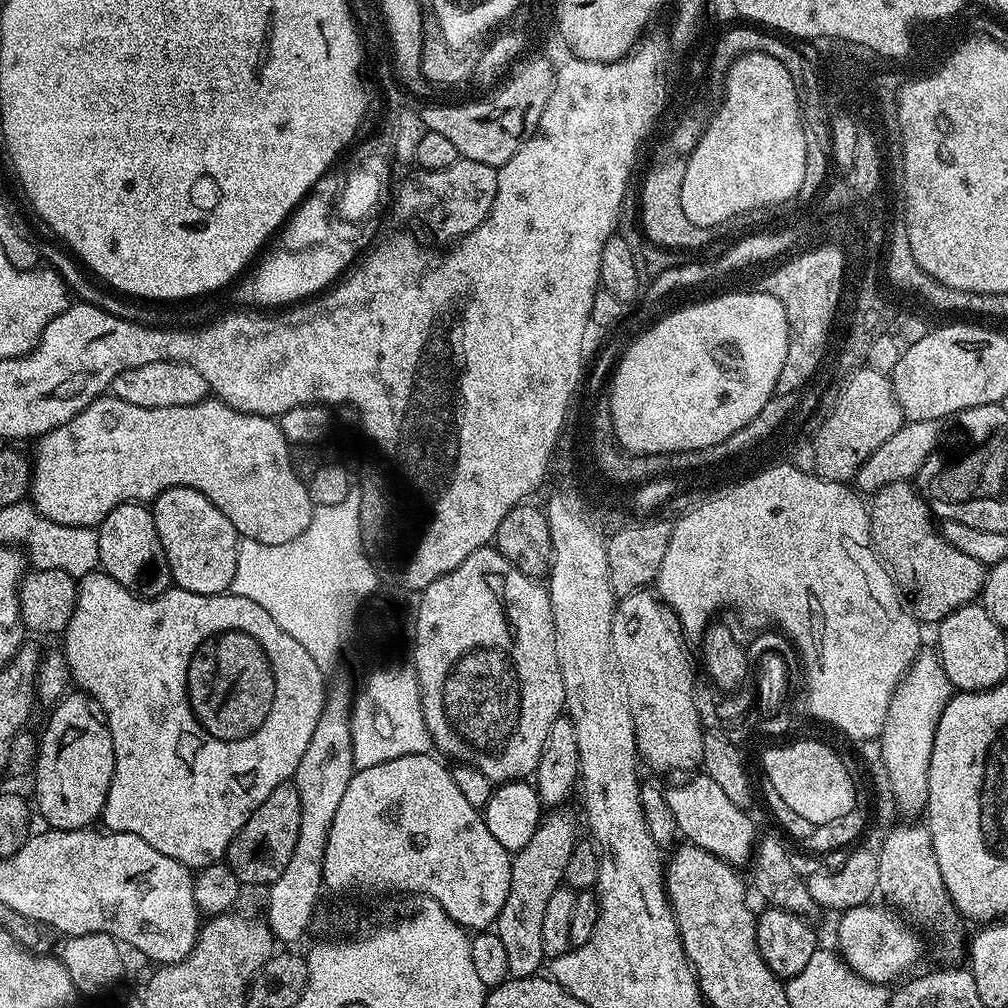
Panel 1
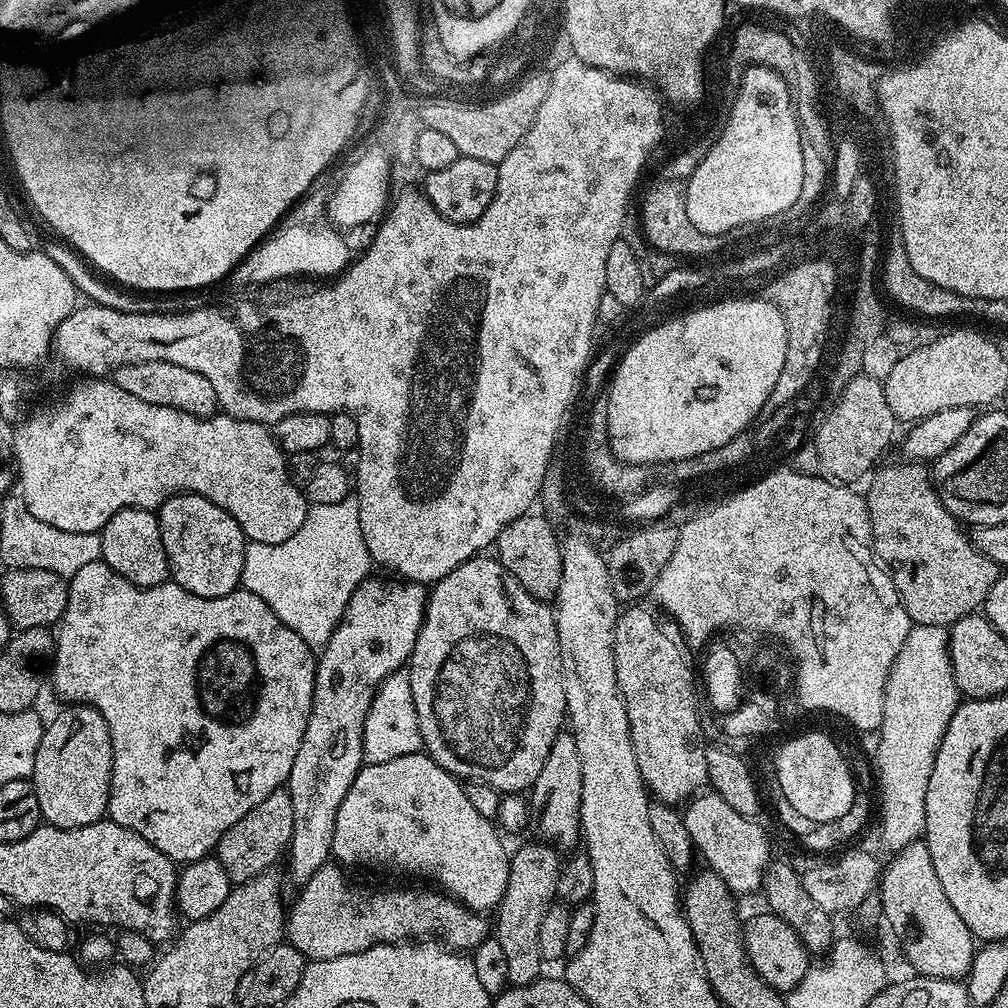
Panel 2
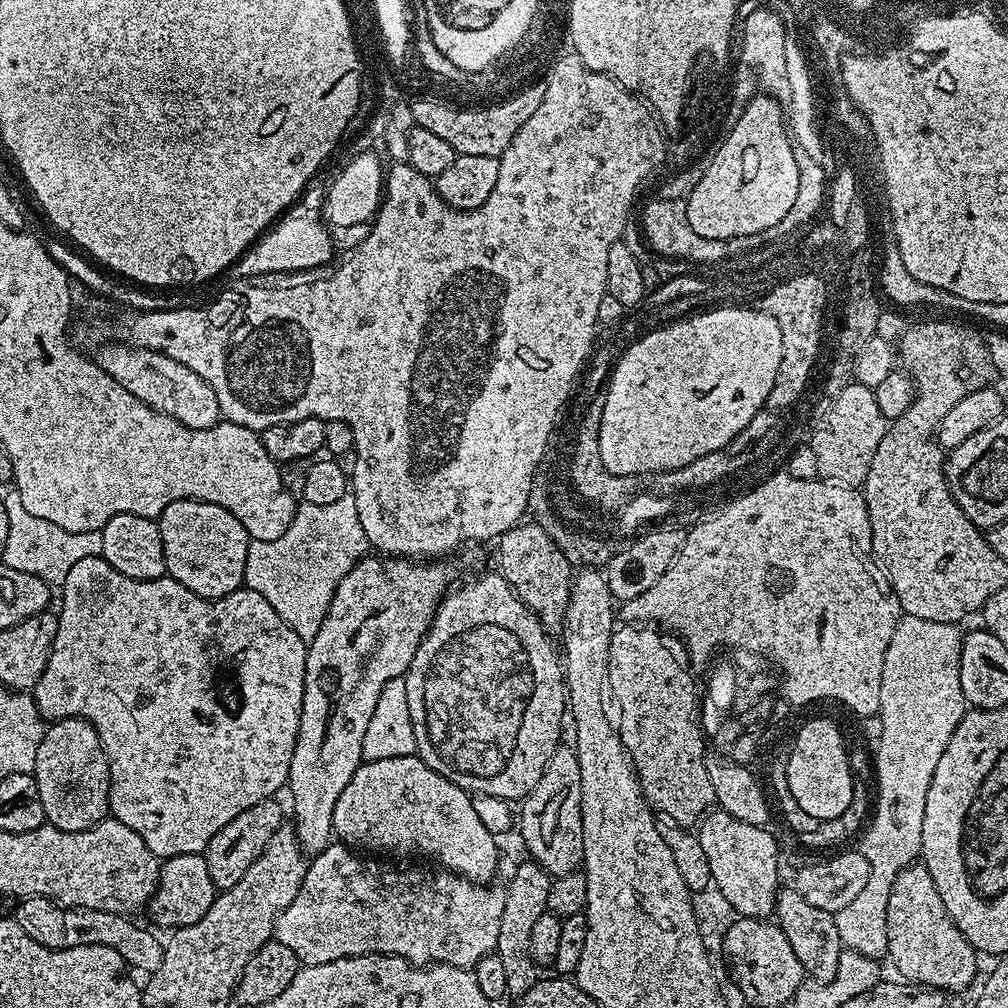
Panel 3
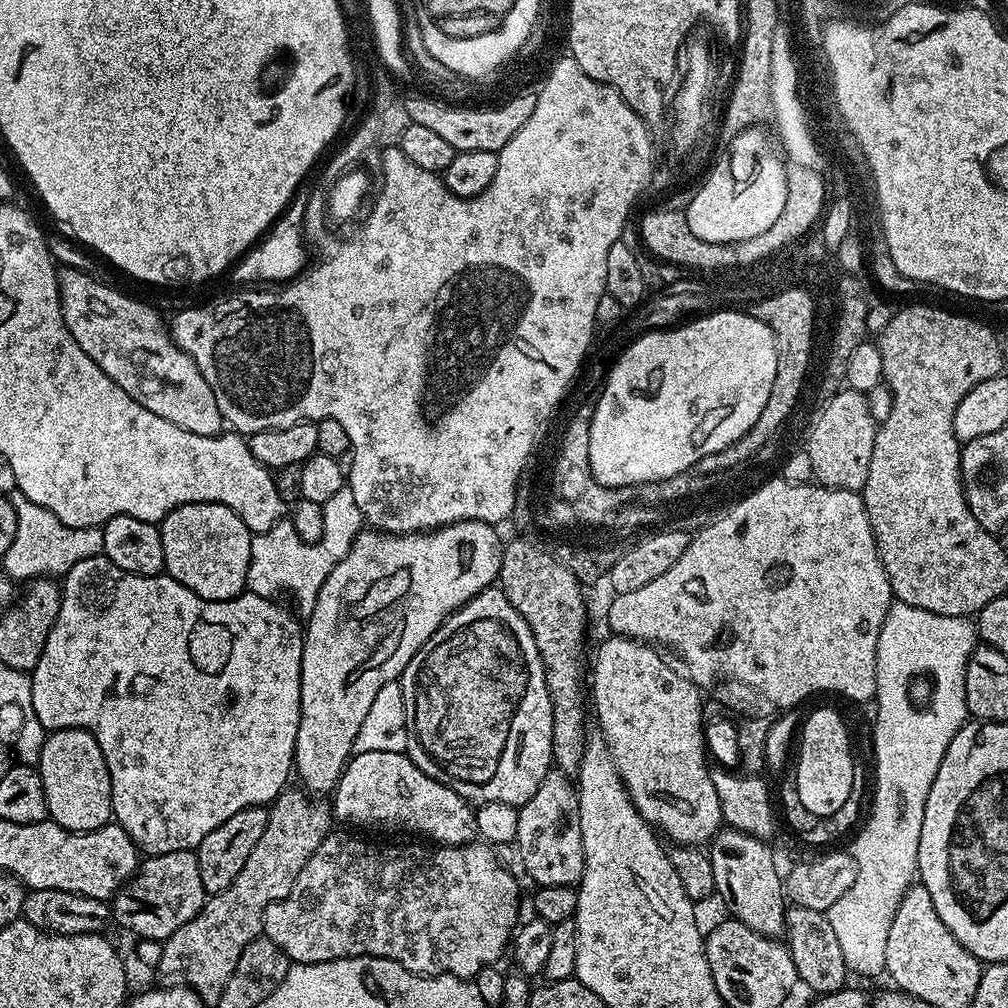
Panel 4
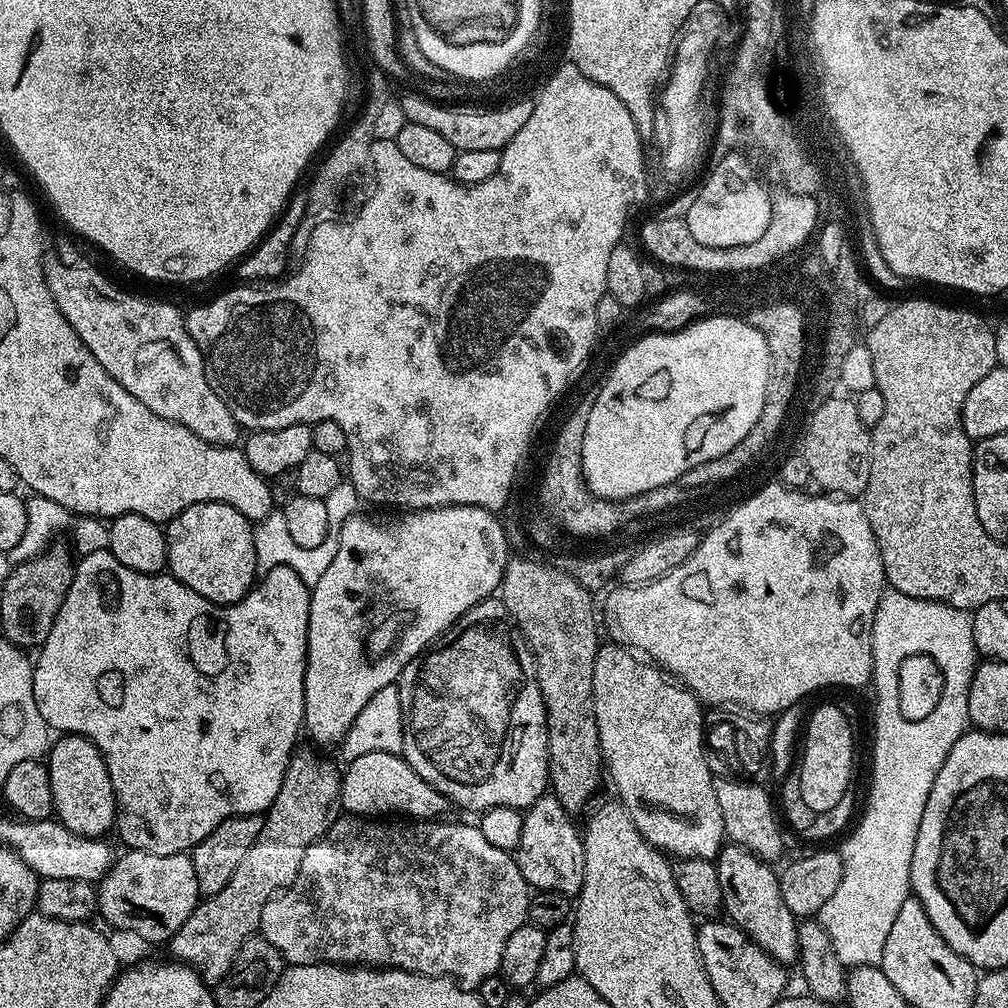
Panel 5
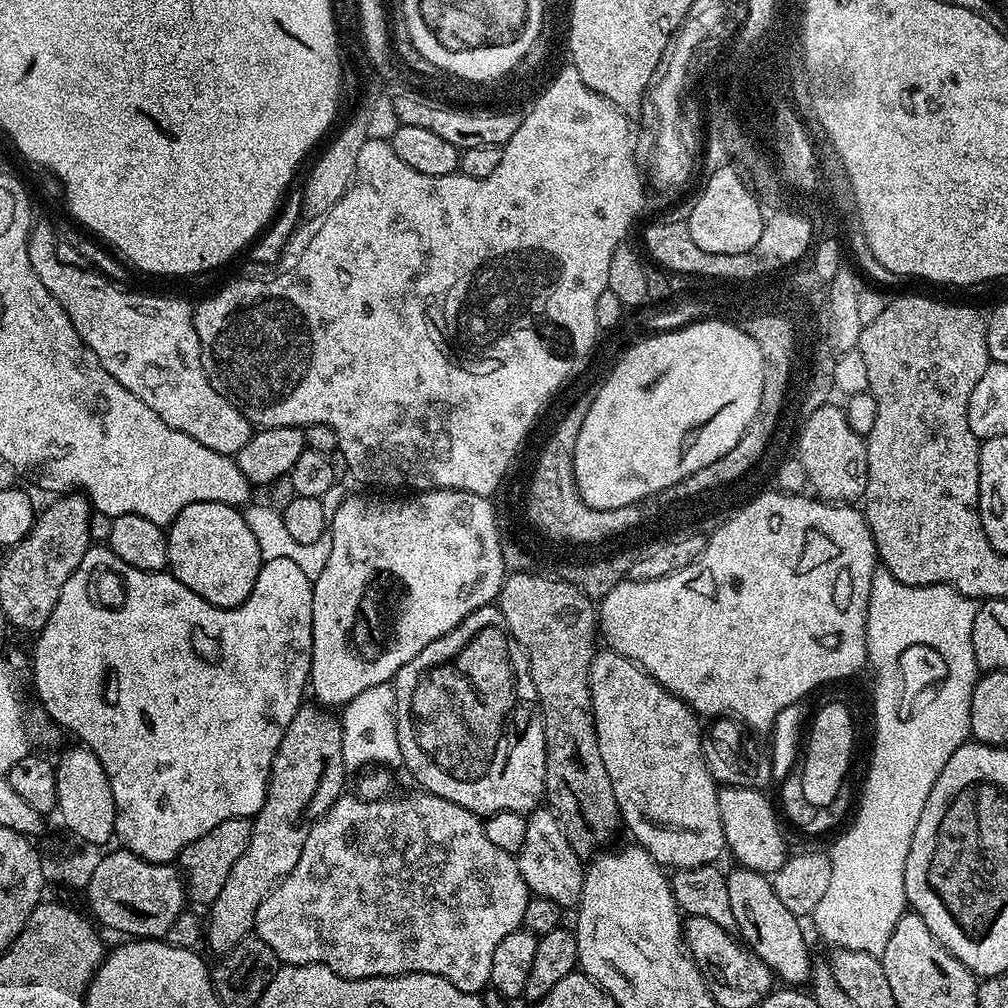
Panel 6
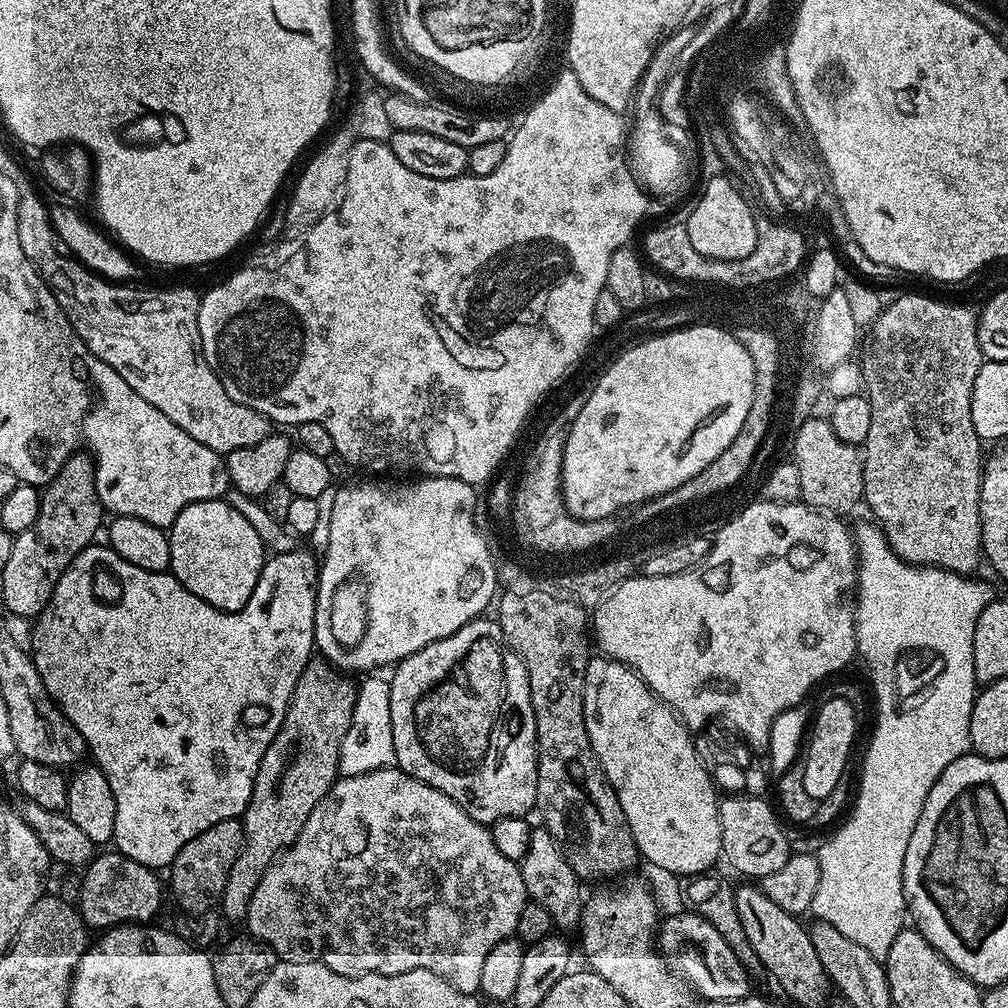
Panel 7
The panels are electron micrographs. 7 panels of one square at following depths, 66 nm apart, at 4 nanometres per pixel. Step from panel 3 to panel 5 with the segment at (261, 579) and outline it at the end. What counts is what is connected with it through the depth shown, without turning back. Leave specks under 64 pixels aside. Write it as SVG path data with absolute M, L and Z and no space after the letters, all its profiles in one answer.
M341 482L338 486L334 486L333 492L325 498L324 502L330 529L326 534L325 541L317 549L304 550L290 538L283 511L273 510L266 519L259 521L252 530L257 569L267 570L276 568L281 564L298 573L302 582L306 582L310 586L316 584L318 578L322 578L322 574L326 574L326 566L330 566L330 562L334 562L334 554L338 554L339 529L343 526L345 520L357 511L358 497L352 483Z

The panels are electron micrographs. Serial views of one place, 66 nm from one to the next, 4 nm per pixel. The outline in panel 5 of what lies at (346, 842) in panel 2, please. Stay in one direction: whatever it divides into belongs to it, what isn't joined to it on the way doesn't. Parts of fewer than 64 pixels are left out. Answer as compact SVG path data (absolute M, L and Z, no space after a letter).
M375 752L374 754L362 754L362 758L354 758L353 760L348 760L346 766L348 769L343 769L342 779L340 781L340 803L342 805L343 811L345 813L358 816L361 818L388 818L391 812L401 812L401 817L404 818L415 818L417 820L435 820L437 818L443 817L444 812L447 808L450 808L450 801L442 795L438 790L434 790L434 786L430 786L425 780L419 776L416 771L410 767L407 762L404 761L403 755L397 754L395 752Z

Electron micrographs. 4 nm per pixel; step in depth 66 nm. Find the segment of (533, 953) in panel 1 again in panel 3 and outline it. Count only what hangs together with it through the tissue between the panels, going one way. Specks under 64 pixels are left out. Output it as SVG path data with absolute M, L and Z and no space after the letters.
M528 858L525 861L525 864L520 864L513 870L512 877L508 880L508 888L503 889L502 927L498 929L498 942L494 953L502 958L506 990L512 998L526 994L538 982L538 966L530 954L530 933L534 930L534 922L538 922L540 915L548 911L546 894L550 894L552 885L552 877L539 868L535 860Z

